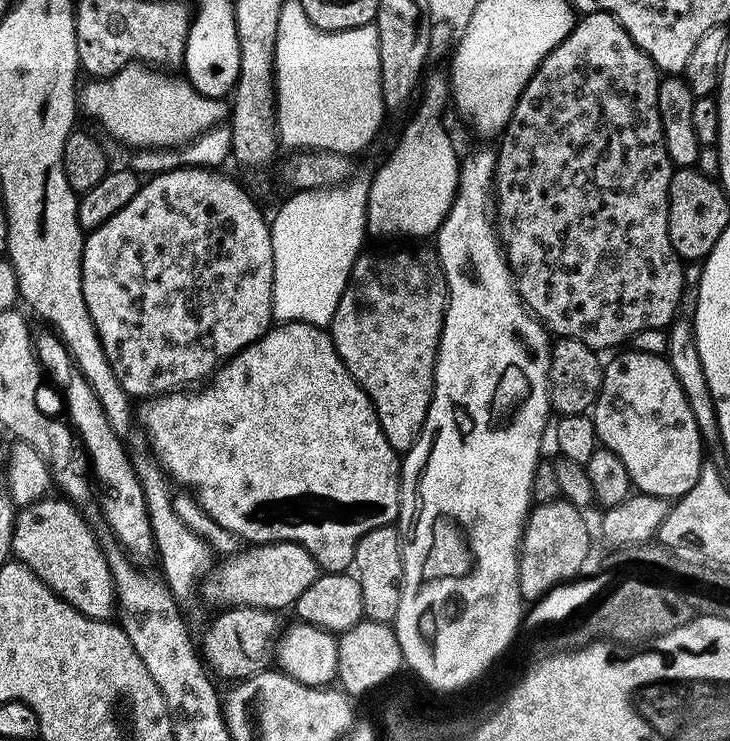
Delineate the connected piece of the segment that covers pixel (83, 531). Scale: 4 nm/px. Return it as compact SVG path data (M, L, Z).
M64 498L52 499L31 501L29 508L17 511L11 555L89 620L111 621L116 612L116 587L105 545L100 545L95 530L84 521L77 505Z

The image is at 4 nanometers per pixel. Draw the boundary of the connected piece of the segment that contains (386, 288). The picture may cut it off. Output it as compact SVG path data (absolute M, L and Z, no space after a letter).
M435 251L428 252L392 252L389 256L383 256L380 252L361 254L356 257L352 274L348 277L348 284L344 288L342 298L338 302L338 310L334 310L334 318L330 325L330 335L342 362L348 367L348 373L360 383L360 388L370 398L370 402L376 411L378 422L382 426L382 434L386 434L386 442L397 454L404 454L404 451L416 440L416 435L421 435L424 419L428 413L428 401L432 386L432 375L436 372L436 347L440 344L440 335L444 325L444 310L448 306L448 283L444 277L444 271L440 265Z

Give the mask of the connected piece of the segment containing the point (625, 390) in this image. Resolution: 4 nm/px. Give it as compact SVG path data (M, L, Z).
M635 350L627 351L603 365L600 391L596 393L590 409L596 427L596 439L603 447L618 454L618 458L622 458L622 466L626 466L637 493L665 498L682 497L698 482L700 469L706 463L706 445L699 434L698 422L667 359Z

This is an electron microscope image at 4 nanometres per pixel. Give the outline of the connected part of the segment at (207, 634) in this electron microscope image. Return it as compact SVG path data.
M226 608L219 614L221 616L204 632L202 659L205 665L217 677L226 676L230 682L239 682L265 671L270 664L274 641L282 628L276 621L277 613L267 608Z

